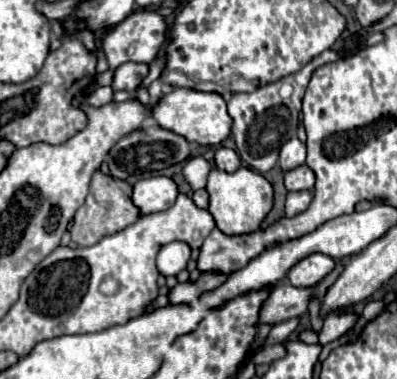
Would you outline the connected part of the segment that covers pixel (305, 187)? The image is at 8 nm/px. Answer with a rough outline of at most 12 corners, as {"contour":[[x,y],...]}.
{"contour":[[301,165],[285,173],[287,191],[315,189],[315,173]]}

